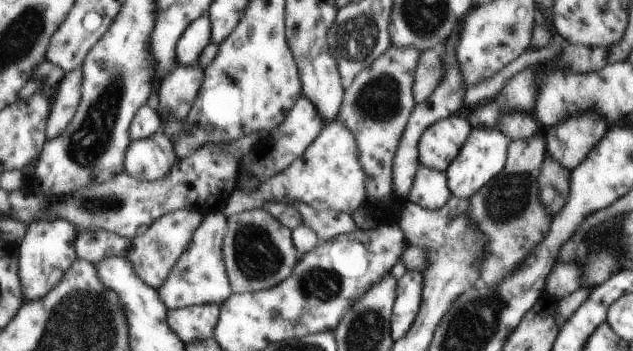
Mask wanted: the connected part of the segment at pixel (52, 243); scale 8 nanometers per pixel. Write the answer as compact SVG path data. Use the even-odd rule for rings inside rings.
M39 219L28 224L27 233L18 245L20 287L25 304L29 301L43 299L63 279L65 272L76 260L75 239L77 230L71 221L65 219Z

